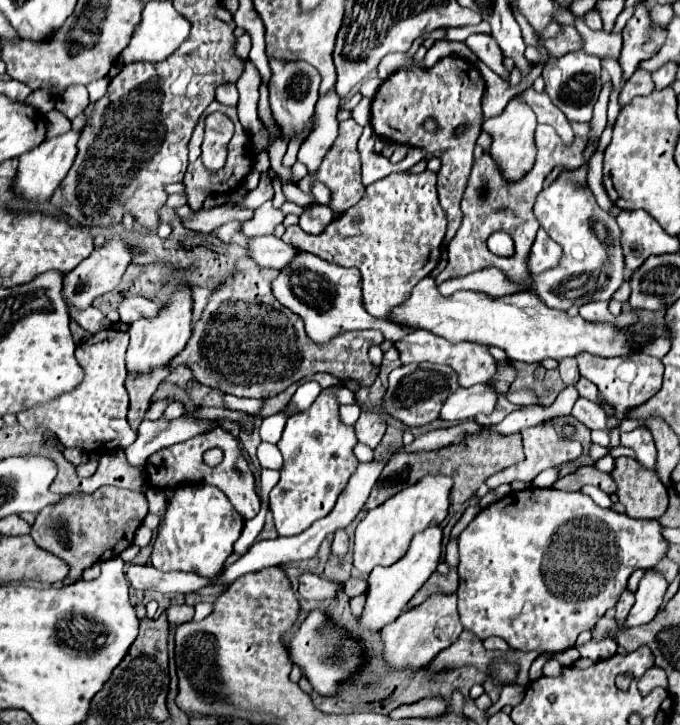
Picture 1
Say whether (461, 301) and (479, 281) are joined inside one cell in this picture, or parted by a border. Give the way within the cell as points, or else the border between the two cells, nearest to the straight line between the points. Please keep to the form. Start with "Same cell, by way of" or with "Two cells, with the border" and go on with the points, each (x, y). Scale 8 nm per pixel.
Two cells, with the border (437, 285), (439, 293), (445, 297), (452, 296), (452, 294), (462, 290), (482, 292), (482, 294), (490, 298), (502, 298), (502, 296), (517, 293)

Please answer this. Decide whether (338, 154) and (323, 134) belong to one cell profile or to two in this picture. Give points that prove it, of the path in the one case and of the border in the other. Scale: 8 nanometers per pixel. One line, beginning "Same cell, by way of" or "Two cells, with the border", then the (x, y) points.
Two cells, with the border (316, 178), (324, 156), (326, 156), (336, 136), (338, 136), (340, 122)

